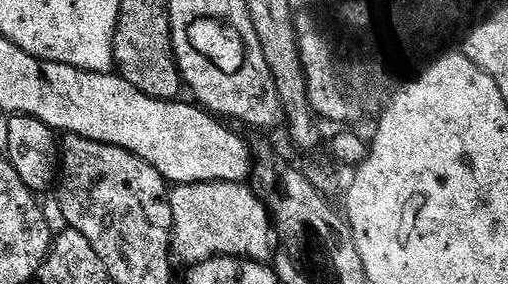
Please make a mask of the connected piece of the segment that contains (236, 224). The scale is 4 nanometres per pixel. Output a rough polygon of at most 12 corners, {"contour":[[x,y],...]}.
{"contour":[[245,182],[176,185],[173,249],[268,263],[275,222]]}

